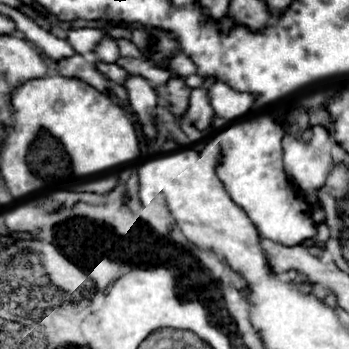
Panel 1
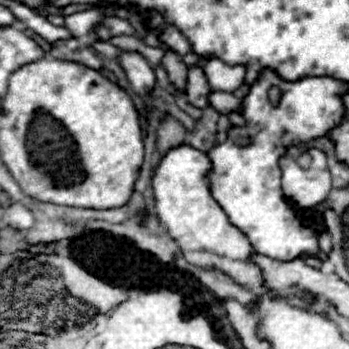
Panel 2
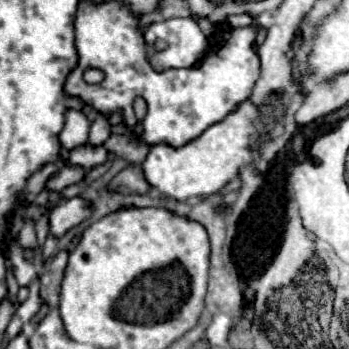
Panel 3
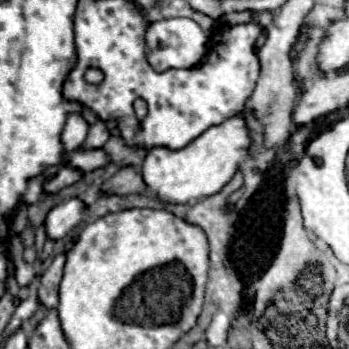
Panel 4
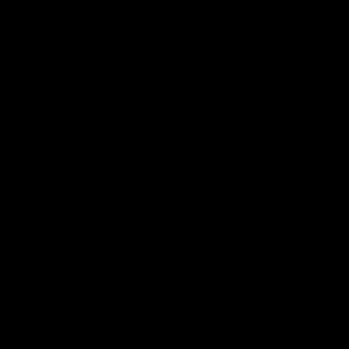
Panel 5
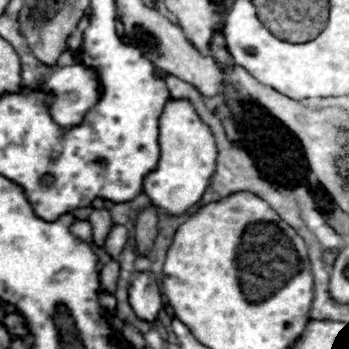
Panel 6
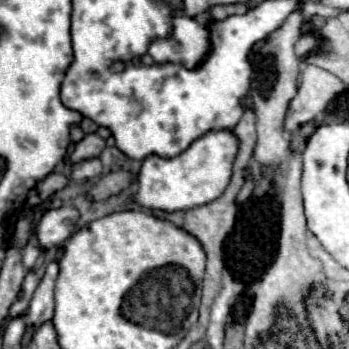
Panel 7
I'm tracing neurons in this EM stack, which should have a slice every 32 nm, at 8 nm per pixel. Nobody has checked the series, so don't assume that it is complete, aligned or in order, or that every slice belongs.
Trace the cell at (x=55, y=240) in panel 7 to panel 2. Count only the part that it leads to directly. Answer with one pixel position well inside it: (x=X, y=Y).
(x=141, y=75)

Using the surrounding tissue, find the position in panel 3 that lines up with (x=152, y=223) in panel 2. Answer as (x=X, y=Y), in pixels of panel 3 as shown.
(x=223, y=196)

